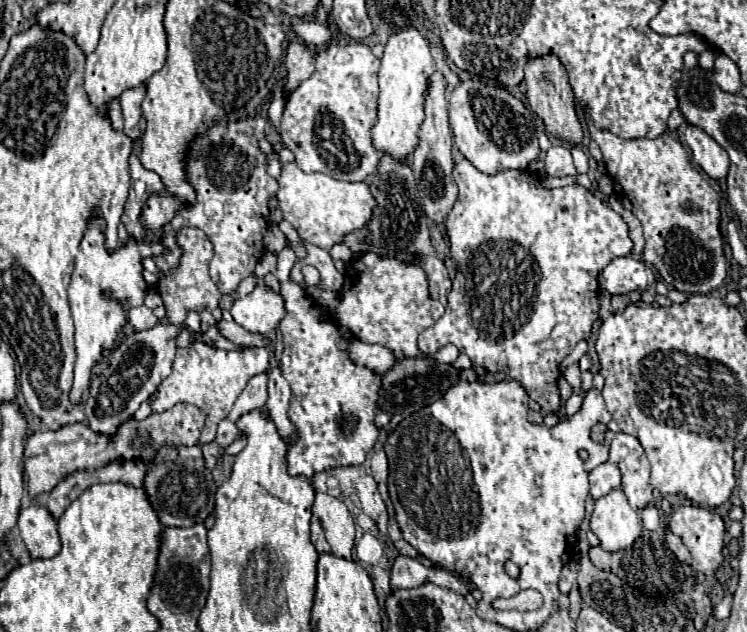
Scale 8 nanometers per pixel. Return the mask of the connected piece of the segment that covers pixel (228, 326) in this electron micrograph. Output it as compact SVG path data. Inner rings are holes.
M218 320L216 322L216 328L218 332L228 338L230 342L234 344L240 344L240 346L266 346L266 338L260 336L260 334L250 334L246 332L242 326L238 326L234 320L232 322L226 322L226 320Z

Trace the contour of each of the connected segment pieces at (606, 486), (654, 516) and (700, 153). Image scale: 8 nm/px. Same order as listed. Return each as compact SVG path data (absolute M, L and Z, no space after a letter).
M604 462L598 468L590 472L590 496L596 500L600 496L606 496L614 488L620 488L620 468L612 462Z
M647 506L642 512L643 526L648 531L656 531L661 526L661 511L655 506Z
M688 126L684 132L686 144L692 150L692 156L696 160L696 164L714 180L724 178L728 174L728 154L726 150L712 138L708 136L704 130L700 130L698 126Z

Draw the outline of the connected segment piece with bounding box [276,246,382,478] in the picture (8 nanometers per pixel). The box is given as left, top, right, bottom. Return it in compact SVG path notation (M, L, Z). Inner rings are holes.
M286 246L278 254L276 278L280 280L280 294L286 308L286 316L280 322L280 332L284 336L280 368L292 388L288 418L296 428L294 444L288 450L288 470L290 474L306 474L312 478L314 472L336 466L360 466L366 460L366 454L378 440L374 416L378 410L376 398L382 376L372 374L366 366L356 366L348 358L348 346L354 340L352 332L336 322L336 318L328 316L328 312L322 310L304 288L288 280L294 262L296 254ZM292 410L296 410L294 416ZM314 452L316 468L312 466Z

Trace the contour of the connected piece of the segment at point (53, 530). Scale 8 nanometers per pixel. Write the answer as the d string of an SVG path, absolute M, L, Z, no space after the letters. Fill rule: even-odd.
M44 506L20 510L18 528L32 558L52 558L60 552L60 538L54 516Z

